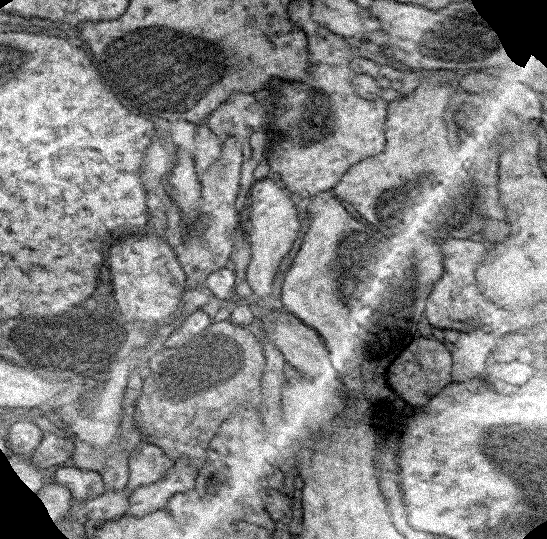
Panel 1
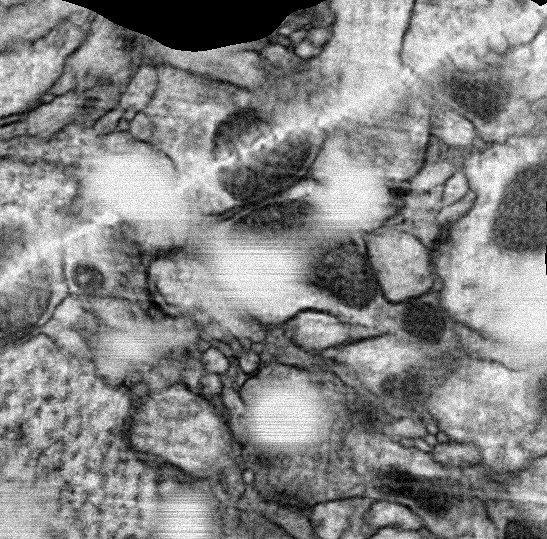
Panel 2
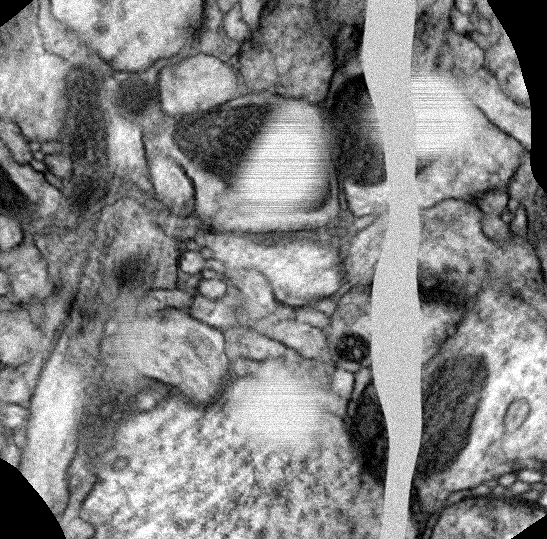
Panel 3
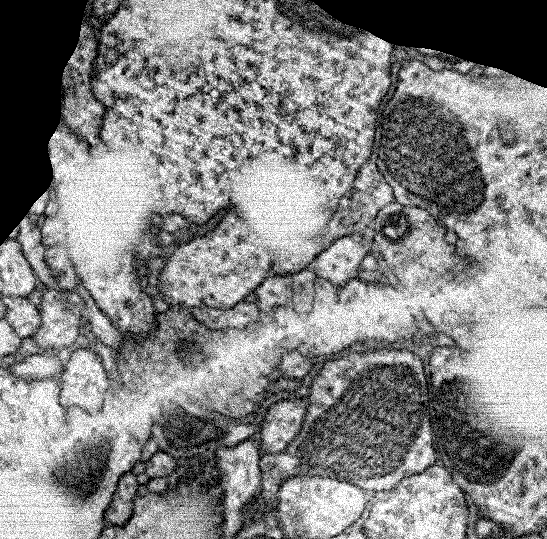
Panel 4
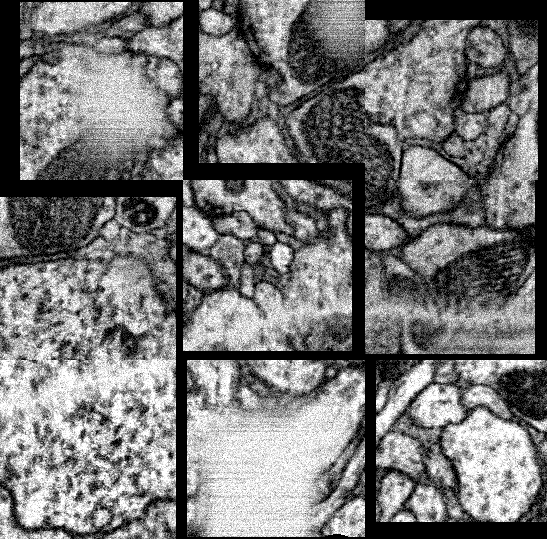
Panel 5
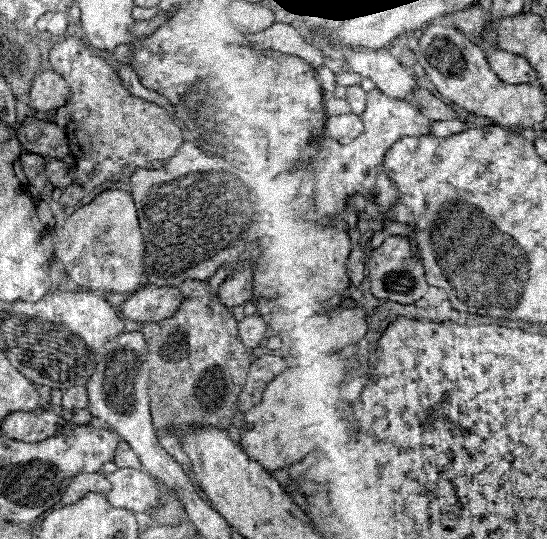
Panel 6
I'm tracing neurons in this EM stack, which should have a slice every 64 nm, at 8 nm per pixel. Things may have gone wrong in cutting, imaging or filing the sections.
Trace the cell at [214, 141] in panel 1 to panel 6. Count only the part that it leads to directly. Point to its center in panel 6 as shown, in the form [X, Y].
[347, 326]

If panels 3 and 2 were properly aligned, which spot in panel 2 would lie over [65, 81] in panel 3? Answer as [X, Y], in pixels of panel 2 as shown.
[475, 371]

